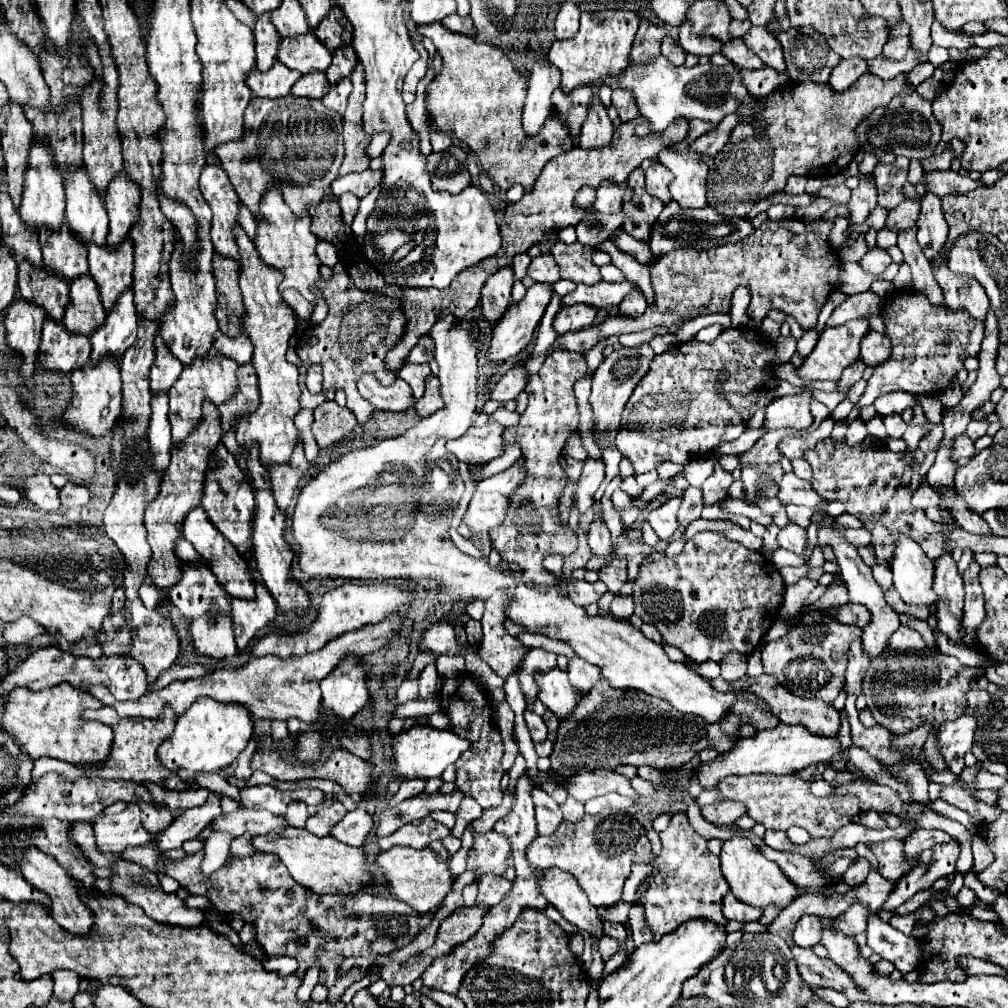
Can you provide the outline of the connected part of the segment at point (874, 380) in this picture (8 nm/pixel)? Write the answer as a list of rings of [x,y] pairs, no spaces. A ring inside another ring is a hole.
[[[914,289],[890,293],[884,299],[882,317],[884,317],[884,325],[886,325],[886,335],[892,341],[892,351],[890,351],[890,357],[884,363],[880,363],[874,369],[872,377],[868,379],[866,391],[860,397],[860,407],[872,405],[874,399],[878,399],[880,395],[886,395],[890,391],[908,391],[912,395],[942,391],[952,385],[956,373],[964,367],[964,361],[968,357],[978,357],[978,353],[980,353],[980,343],[984,337],[984,321],[974,319],[968,311],[954,311],[946,303],[934,305],[928,301],[928,297],[924,293],[918,293]]]

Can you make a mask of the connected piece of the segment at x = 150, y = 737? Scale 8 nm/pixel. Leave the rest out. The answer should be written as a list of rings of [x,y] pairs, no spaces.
[[[166,705],[162,709],[162,715],[158,719],[142,719],[142,717],[118,717],[116,711],[112,707],[104,707],[104,723],[110,725],[114,729],[114,745],[110,751],[110,759],[106,763],[102,763],[102,767],[70,767],[68,763],[38,763],[38,759],[34,761],[34,777],[40,777],[48,771],[58,771],[64,777],[76,777],[76,775],[94,775],[94,777],[104,777],[104,779],[122,779],[122,781],[134,781],[134,783],[146,783],[152,781],[156,785],[166,787],[168,789],[176,789],[176,791],[188,791],[192,785],[184,783],[176,771],[166,769],[158,757],[156,757],[156,749],[162,745],[162,741],[166,739],[166,735],[170,735],[170,731],[174,729],[174,719],[176,713],[170,705]]]

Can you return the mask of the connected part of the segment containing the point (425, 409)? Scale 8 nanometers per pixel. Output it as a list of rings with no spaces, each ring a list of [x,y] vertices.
[[[430,373],[426,377],[426,393],[424,397],[414,403],[414,409],[420,417],[426,417],[426,415],[432,415],[434,411],[438,411],[438,407],[442,407],[442,397],[440,397],[440,381],[434,373]]]

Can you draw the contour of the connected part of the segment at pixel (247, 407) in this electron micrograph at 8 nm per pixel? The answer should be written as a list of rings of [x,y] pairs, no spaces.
[[[252,363],[240,365],[236,371],[238,389],[230,401],[222,403],[218,409],[222,413],[222,429],[234,429],[242,415],[250,413],[258,405],[258,377],[254,375]]]

